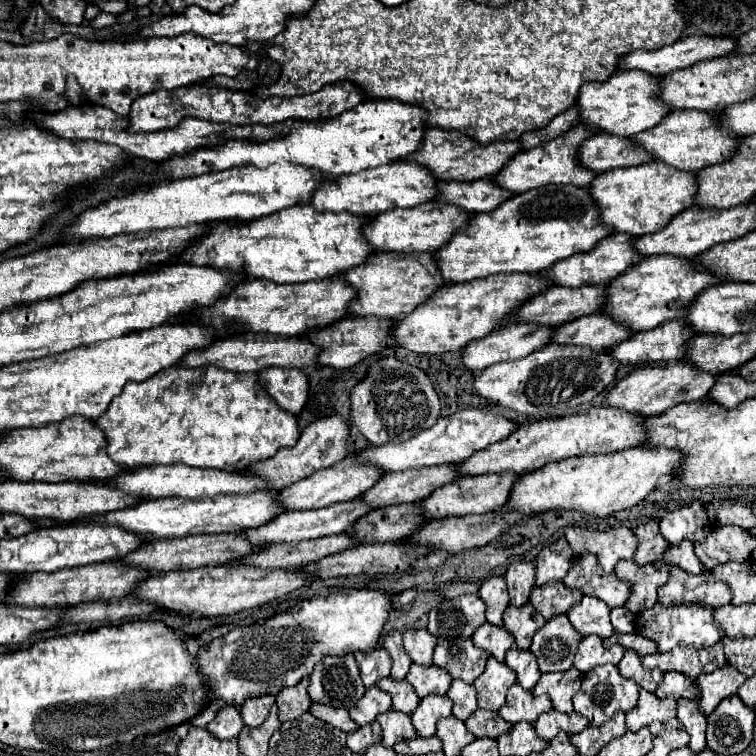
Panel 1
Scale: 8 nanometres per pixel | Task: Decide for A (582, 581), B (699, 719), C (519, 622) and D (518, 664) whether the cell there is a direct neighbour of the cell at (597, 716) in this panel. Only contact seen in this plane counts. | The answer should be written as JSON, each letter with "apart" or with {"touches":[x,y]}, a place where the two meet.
{"A":"apart","B":"apart","C":"apart","D":"apart"}

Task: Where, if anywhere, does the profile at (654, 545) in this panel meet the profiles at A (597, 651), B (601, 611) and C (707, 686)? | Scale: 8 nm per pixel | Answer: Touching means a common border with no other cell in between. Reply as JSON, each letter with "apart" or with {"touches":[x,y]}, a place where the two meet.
{"A":"apart","B":"apart","C":"apart"}

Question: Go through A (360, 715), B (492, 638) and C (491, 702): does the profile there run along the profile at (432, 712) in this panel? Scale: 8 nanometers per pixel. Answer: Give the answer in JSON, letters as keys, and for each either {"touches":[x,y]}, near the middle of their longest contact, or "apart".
{"A":"apart","B":"apart","C":"apart"}

